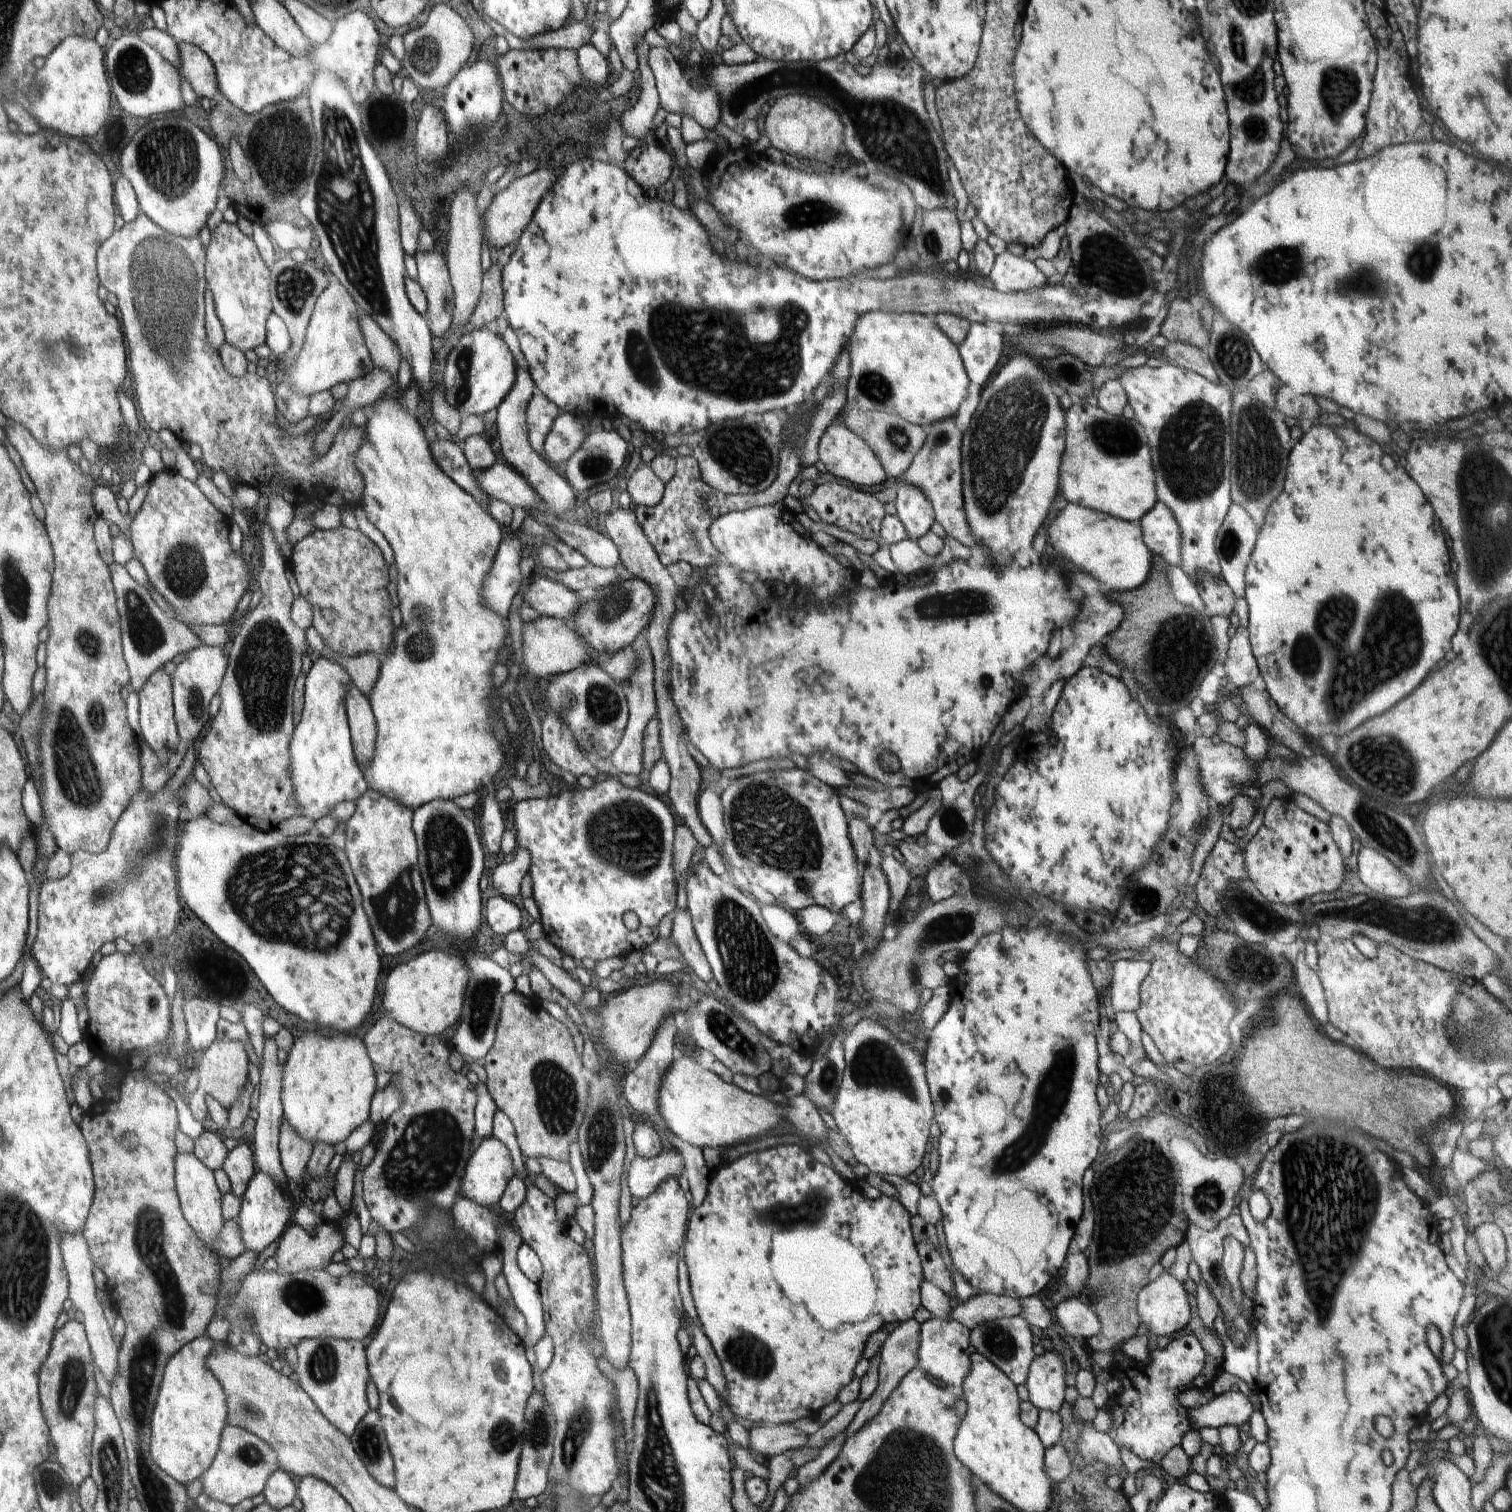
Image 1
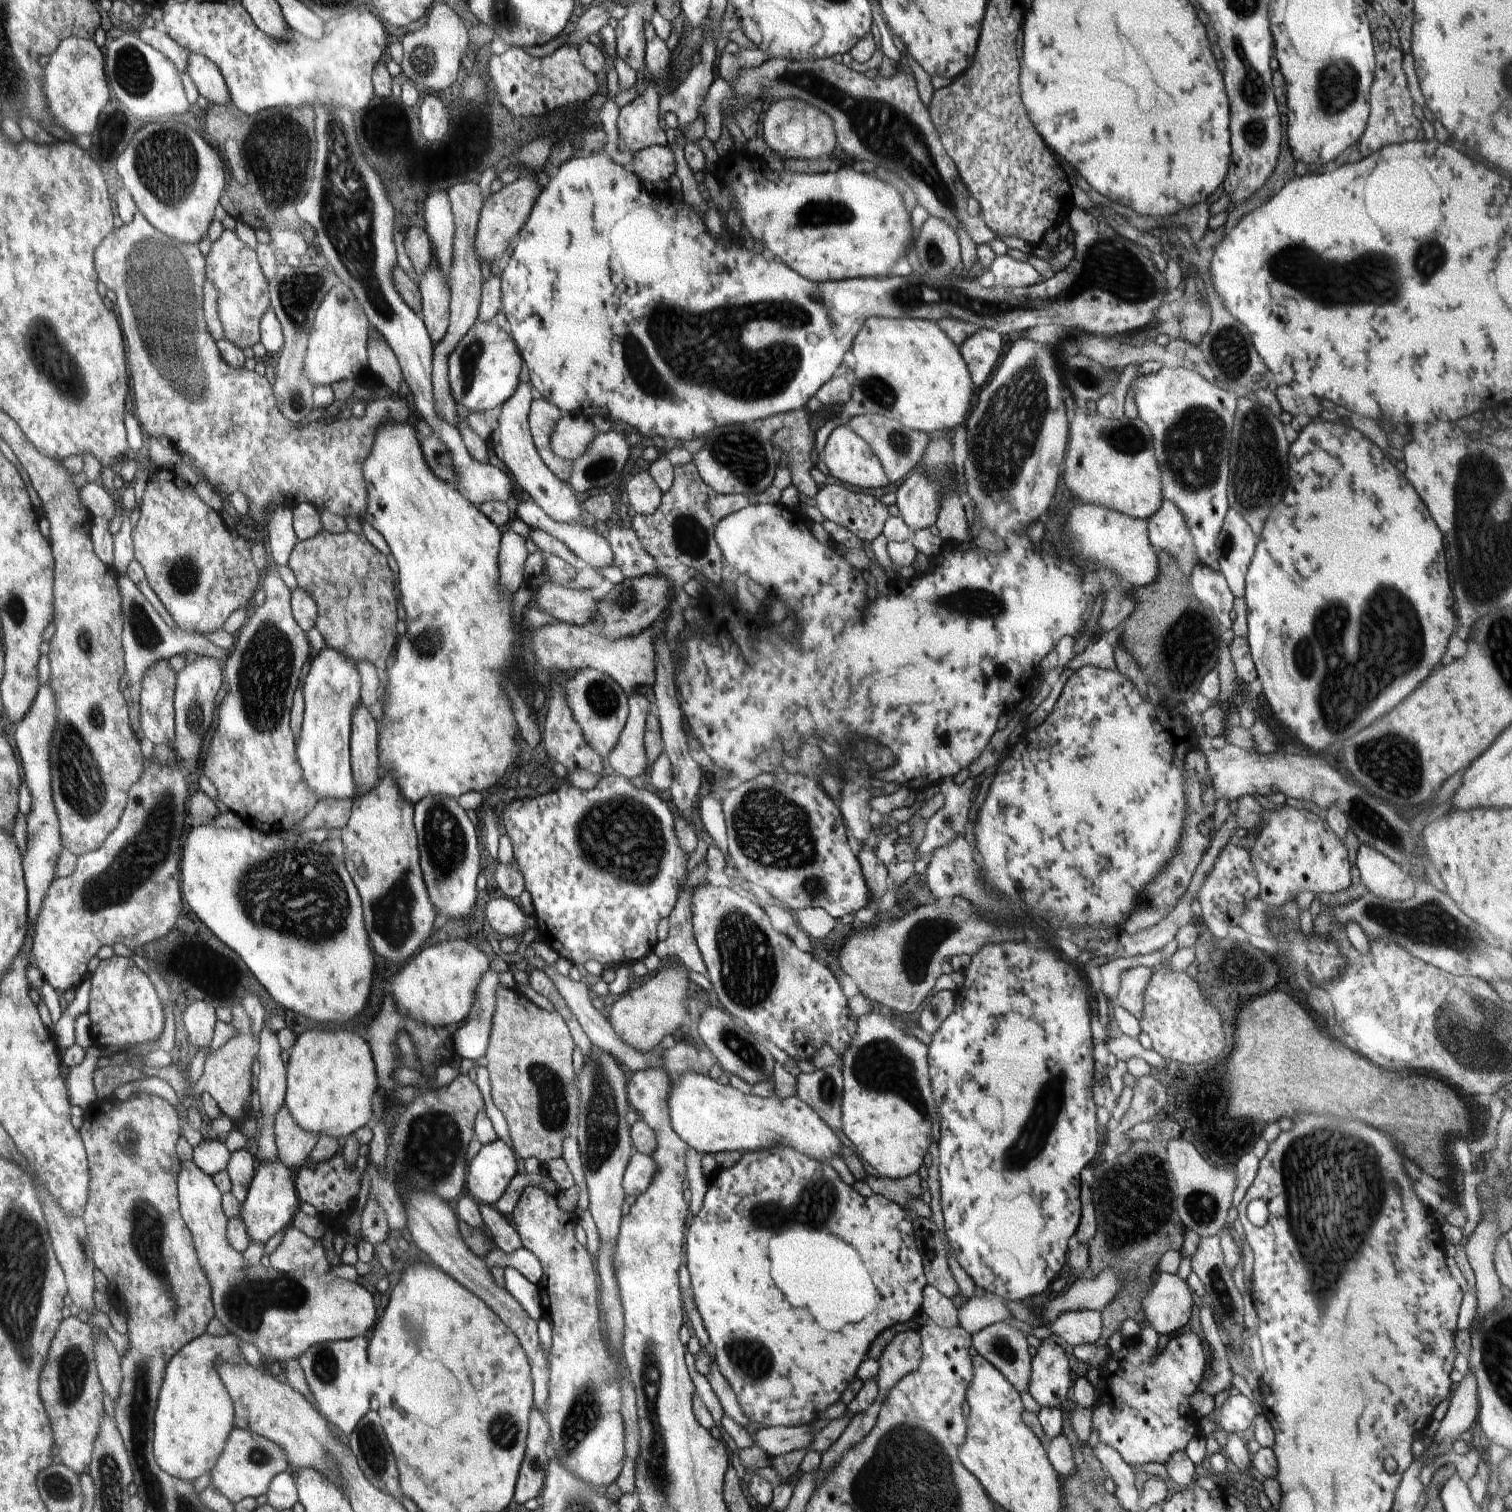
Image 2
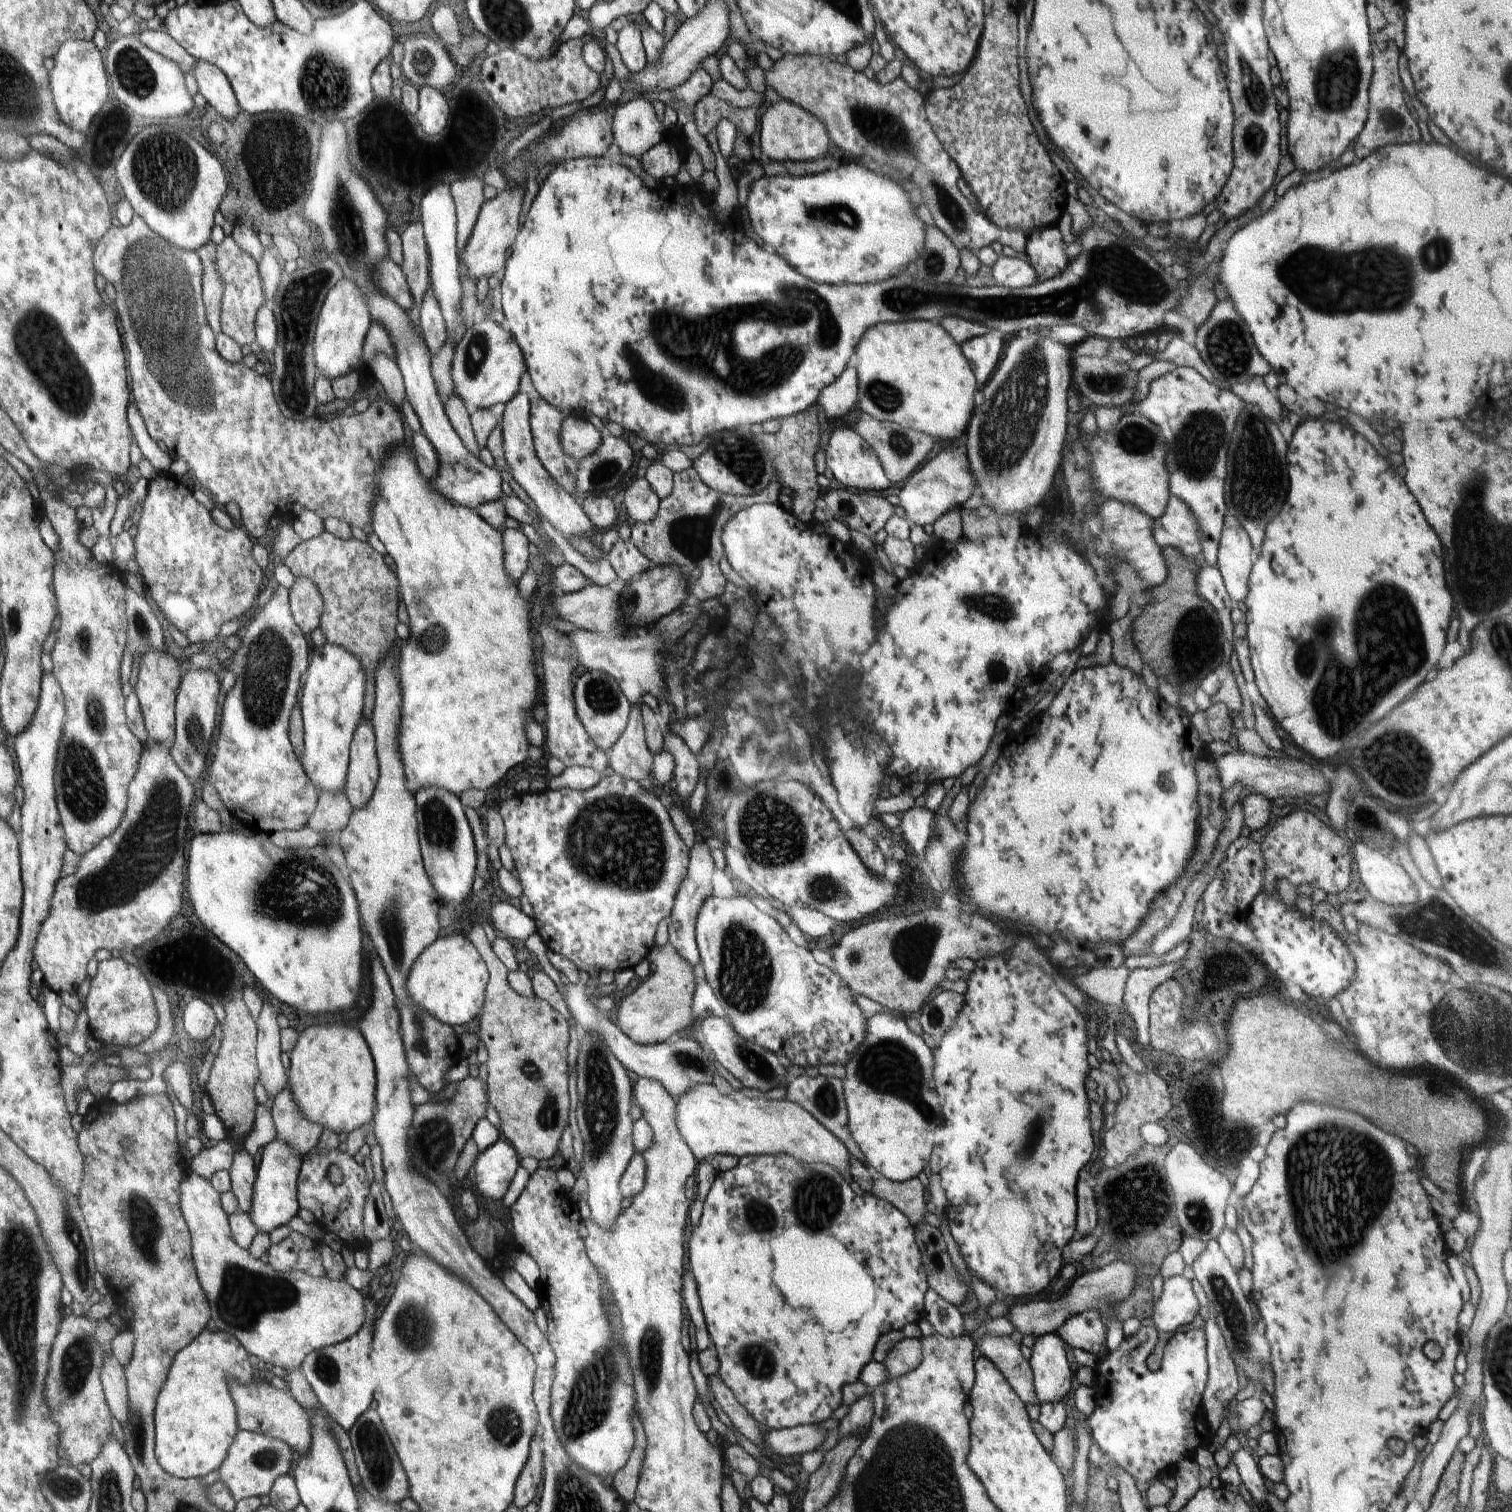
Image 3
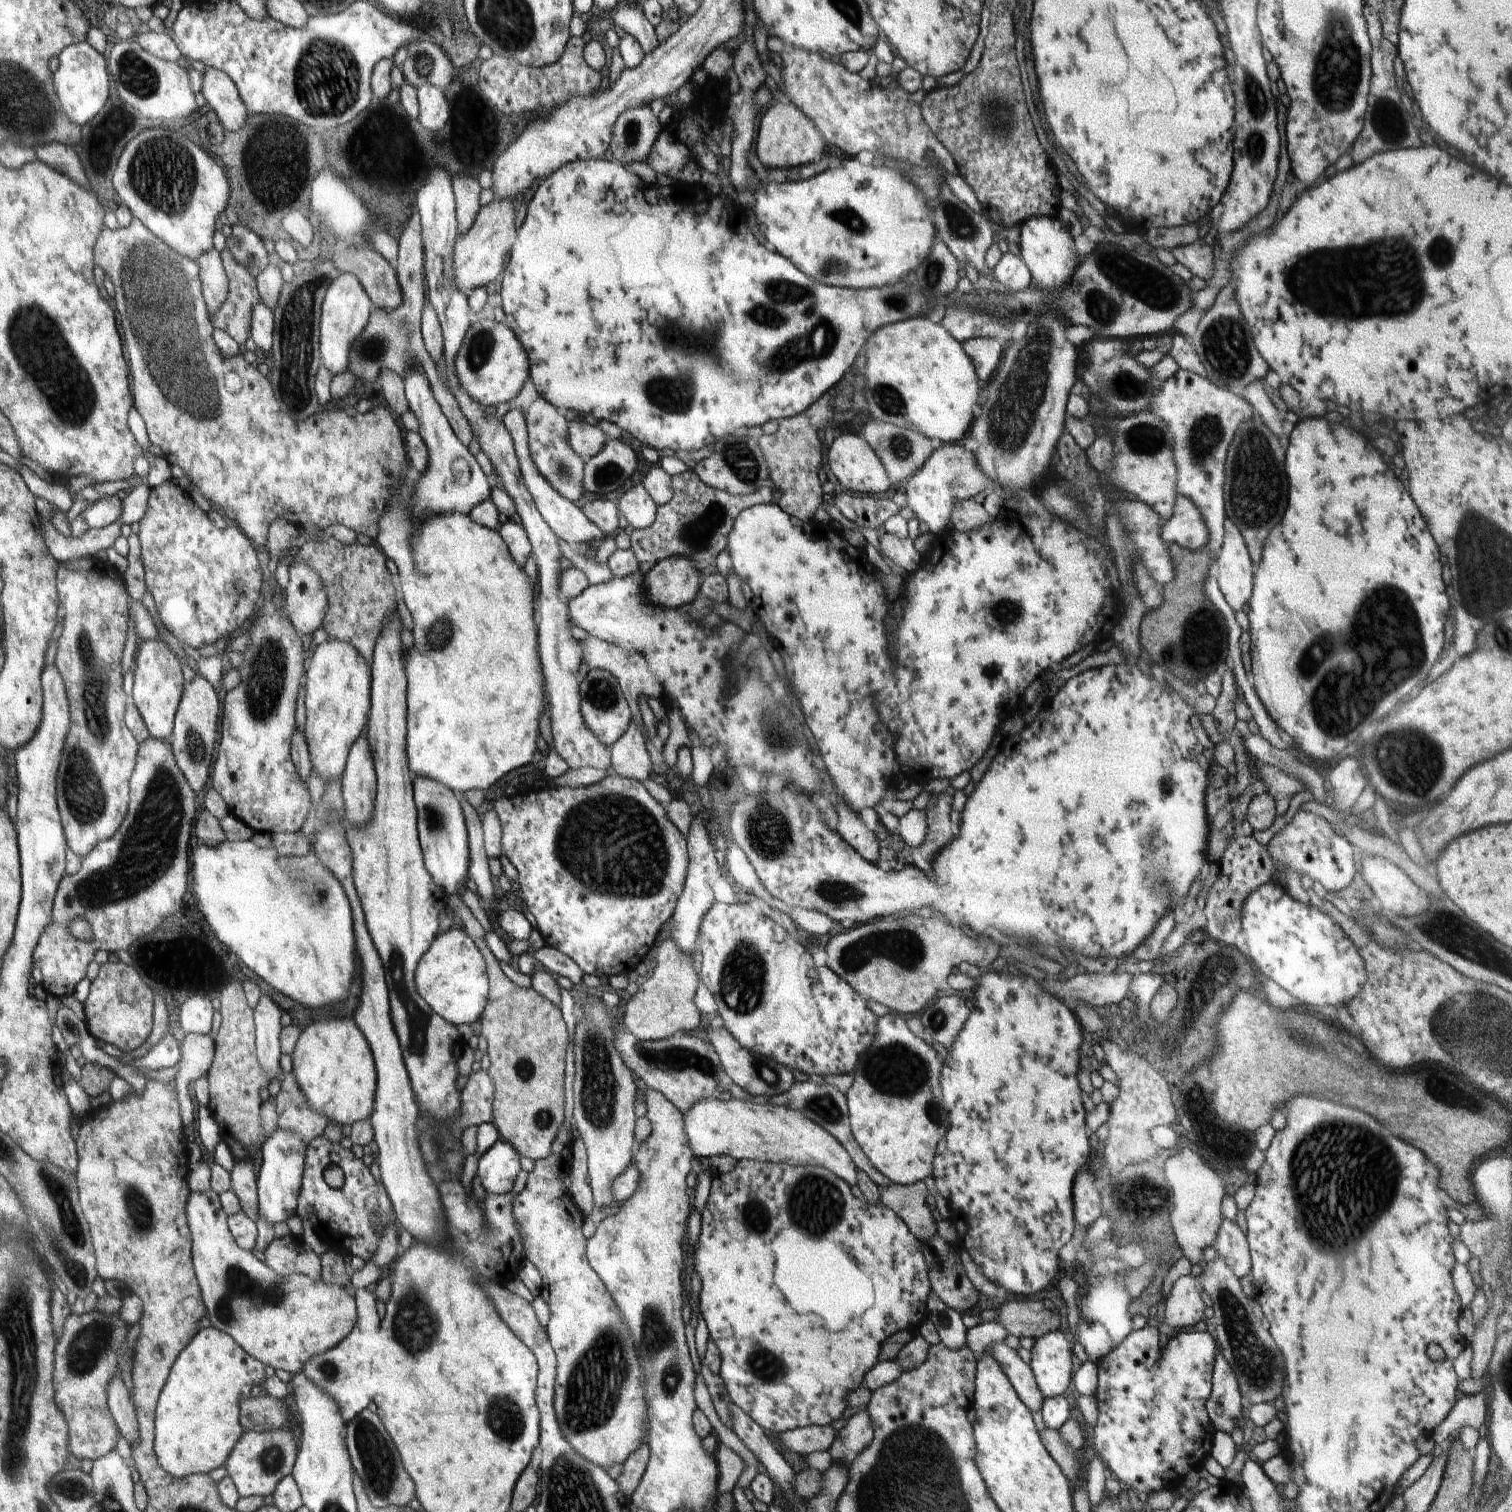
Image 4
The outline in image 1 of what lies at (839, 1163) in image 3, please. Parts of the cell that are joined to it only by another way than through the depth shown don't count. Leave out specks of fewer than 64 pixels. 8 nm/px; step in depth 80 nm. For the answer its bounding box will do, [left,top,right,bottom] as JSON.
[659,1055,829,1149]

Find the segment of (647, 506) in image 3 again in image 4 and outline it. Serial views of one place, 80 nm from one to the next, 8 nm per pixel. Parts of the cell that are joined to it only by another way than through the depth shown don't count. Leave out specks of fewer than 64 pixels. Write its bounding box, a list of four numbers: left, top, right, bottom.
[617,484,658,530]

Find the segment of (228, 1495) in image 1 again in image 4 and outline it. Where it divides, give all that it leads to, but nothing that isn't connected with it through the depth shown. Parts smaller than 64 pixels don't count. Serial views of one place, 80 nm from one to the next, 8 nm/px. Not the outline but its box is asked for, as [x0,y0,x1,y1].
[226,1430,299,1497]

